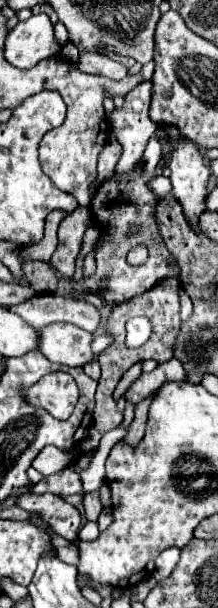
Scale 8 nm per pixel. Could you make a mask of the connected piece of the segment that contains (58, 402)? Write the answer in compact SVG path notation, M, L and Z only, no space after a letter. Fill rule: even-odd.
M50 373L28 389L26 401L64 421L78 401L78 387L68 373Z

